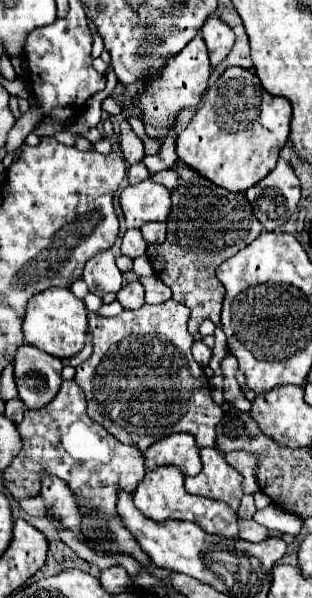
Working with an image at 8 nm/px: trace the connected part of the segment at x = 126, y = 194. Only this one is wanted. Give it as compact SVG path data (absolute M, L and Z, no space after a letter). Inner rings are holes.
M146 179L136 185L128 185L120 193L120 207L126 227L140 229L148 221L166 221L170 213L170 191L164 185Z

